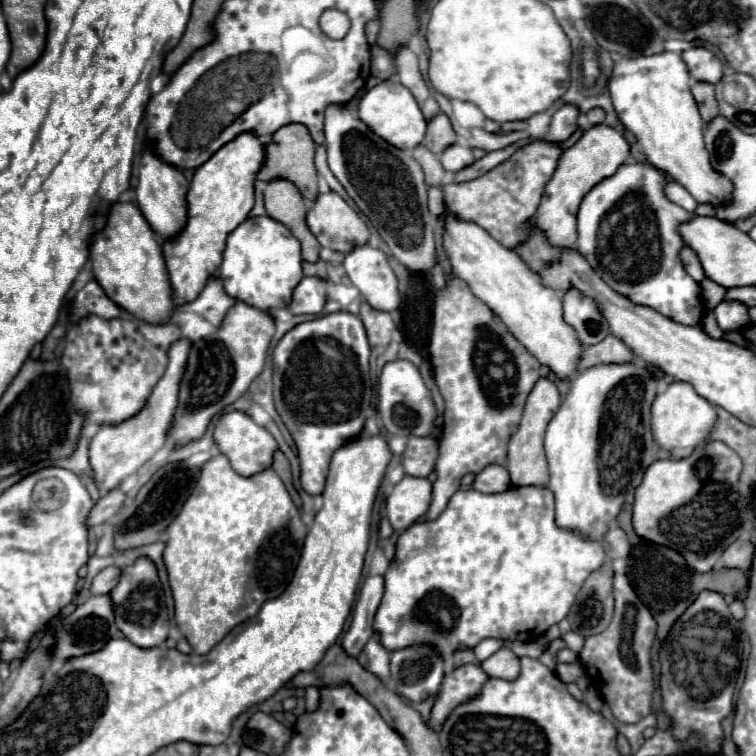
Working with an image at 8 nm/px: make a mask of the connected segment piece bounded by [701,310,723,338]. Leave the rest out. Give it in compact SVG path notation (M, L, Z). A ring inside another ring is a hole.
M711 310L703 316L703 324L701 324L701 328L703 328L711 338L721 338L721 336L723 336L723 332L719 330L719 326L717 326L715 316L713 316L713 312L711 312Z

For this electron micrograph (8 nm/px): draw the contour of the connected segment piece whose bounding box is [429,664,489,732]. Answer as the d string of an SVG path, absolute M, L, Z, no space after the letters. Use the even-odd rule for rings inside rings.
M465 664L449 674L445 674L441 690L437 694L437 700L431 708L431 718L429 718L429 728L439 732L447 716L459 706L475 698L483 684L489 680L489 676L483 672L479 664Z

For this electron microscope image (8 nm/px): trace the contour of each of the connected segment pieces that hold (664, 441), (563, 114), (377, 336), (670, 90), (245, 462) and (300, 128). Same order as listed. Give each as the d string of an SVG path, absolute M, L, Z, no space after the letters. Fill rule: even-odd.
M671 382L663 394L659 394L651 406L651 424L657 444L673 454L673 458L687 458L695 446L703 444L717 420L715 406L701 398L689 382Z
M565 104L555 110L549 134L545 136L547 142L563 142L567 140L575 130L577 130L577 118L579 118L579 108L575 104Z
M367 302L361 304L361 320L367 330L369 346L387 346L391 342L391 332L393 332L393 320L391 314L377 312L373 310Z
M661 52L645 58L617 58L609 92L621 124L639 140L647 160L679 182L697 202L725 206L733 198L733 182L713 170L703 142L703 120L691 94L691 76L679 54Z
M229 412L223 414L215 426L215 444L221 450L221 454L225 454L233 466L233 470L241 476L255 476L267 468L271 468L273 464L273 454L279 450L275 438L259 424L255 424L251 420L251 416L247 416L245 412Z
M287 124L273 134L273 140L267 144L265 150L267 150L267 160L265 160L265 166L259 170L257 178L263 182L271 182L277 178L291 180L299 188L303 198L313 202L317 198L319 190L317 190L317 170L313 164L315 142L313 142L309 130L303 124Z

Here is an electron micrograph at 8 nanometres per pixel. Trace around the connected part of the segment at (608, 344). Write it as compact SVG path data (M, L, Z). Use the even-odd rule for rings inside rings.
M609 334L603 342L589 346L579 362L579 370L587 370L599 364L635 364L637 356L631 352L631 348L625 344L623 350L623 340L617 336Z

